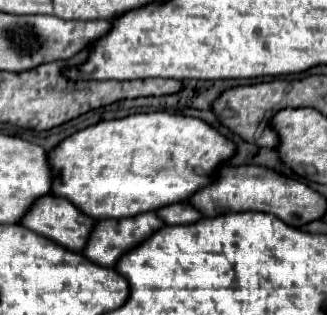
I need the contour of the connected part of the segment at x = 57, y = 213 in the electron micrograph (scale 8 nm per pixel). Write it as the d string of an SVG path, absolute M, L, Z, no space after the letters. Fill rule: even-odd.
M43 195L21 217L19 225L63 245L69 251L81 251L93 229L95 219L83 215L63 197Z

